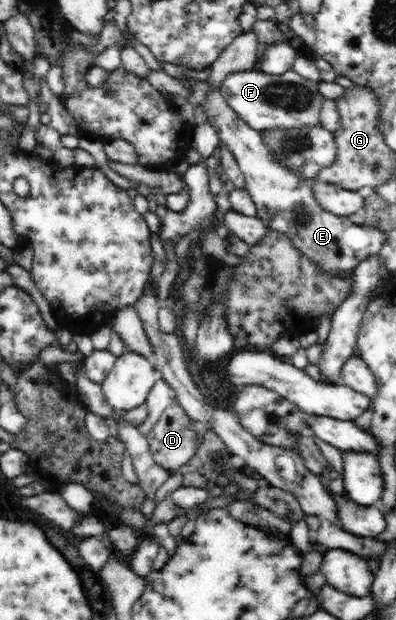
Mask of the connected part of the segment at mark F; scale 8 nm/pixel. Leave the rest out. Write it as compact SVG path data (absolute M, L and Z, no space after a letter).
M252 70L248 72L232 72L232 74L226 76L219 89L230 108L242 120L245 120L250 125L250 128L263 132L272 129L304 128L320 125L319 114L324 97L318 91L317 83L296 74L293 70L278 76L270 76L266 73Z

